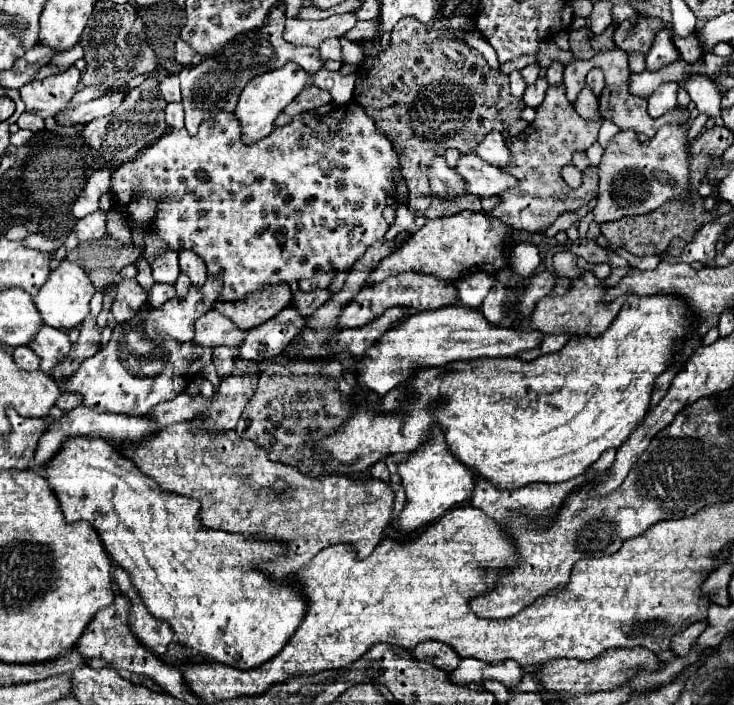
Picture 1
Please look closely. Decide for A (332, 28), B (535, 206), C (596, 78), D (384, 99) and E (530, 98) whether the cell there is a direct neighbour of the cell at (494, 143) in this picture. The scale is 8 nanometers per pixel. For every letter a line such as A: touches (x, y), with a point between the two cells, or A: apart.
A: apart
B: touches (509, 150)
C: apart
D: touches (485, 135)
E: apart

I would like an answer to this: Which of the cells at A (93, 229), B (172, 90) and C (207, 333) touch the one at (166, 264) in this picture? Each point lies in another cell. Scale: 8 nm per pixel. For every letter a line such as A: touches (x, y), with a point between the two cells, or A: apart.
A: apart
B: apart
C: apart

